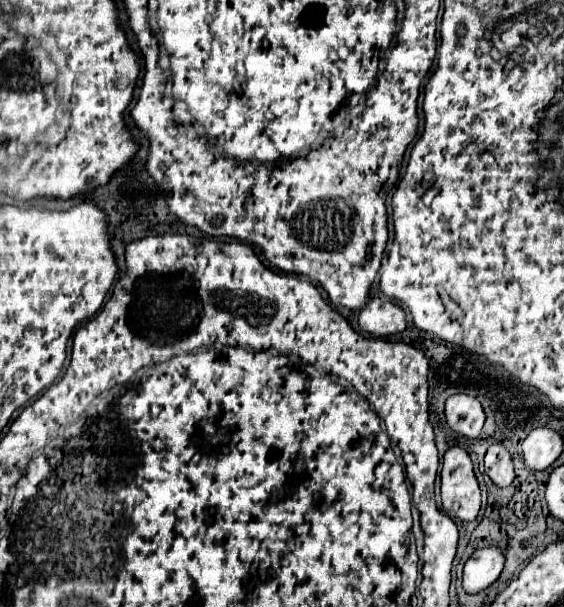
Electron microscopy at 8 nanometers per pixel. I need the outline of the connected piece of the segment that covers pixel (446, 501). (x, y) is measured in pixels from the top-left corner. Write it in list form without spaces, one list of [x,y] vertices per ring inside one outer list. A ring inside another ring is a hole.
[[[457,445],[449,447],[443,457],[441,497],[443,509],[451,517],[473,521],[479,513],[481,493],[473,473],[473,463],[469,453]]]

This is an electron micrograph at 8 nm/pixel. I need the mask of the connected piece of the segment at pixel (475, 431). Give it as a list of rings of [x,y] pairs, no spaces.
[[[457,393],[457,395],[451,395],[445,403],[445,419],[453,431],[475,439],[483,429],[485,413],[481,403],[475,397]]]

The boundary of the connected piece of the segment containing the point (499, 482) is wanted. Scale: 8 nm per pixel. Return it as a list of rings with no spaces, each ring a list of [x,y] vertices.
[[[495,443],[487,449],[485,453],[485,473],[491,477],[491,481],[497,485],[497,487],[507,487],[513,483],[515,479],[515,471],[513,471],[513,459],[511,459],[511,453]]]

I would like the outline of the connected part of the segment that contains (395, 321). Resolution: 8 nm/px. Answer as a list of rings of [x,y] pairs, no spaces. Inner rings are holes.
[[[373,297],[359,315],[359,325],[365,333],[371,333],[375,337],[401,333],[405,329],[405,311],[385,299]]]

